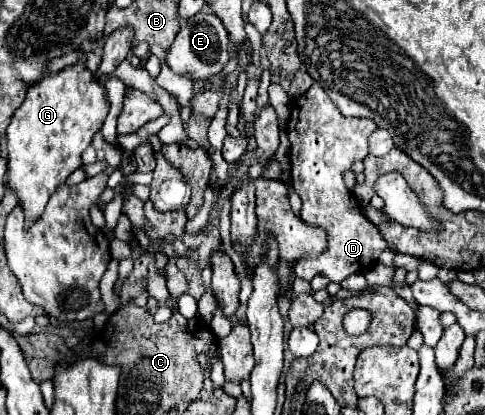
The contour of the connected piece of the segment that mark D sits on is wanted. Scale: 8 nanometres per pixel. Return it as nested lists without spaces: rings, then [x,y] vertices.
[[[317,82],[293,100],[293,116],[287,122],[293,188],[303,200],[303,222],[327,232],[327,250],[321,256],[303,258],[295,264],[295,274],[307,282],[311,282],[317,274],[327,276],[333,282],[341,282],[349,274],[367,270],[385,250],[397,254],[397,250],[381,236],[379,228],[369,222],[363,212],[359,212],[359,200],[345,188],[343,182],[345,172],[349,172],[355,162],[369,156],[367,140],[375,128],[377,126],[371,118],[343,118]]]

